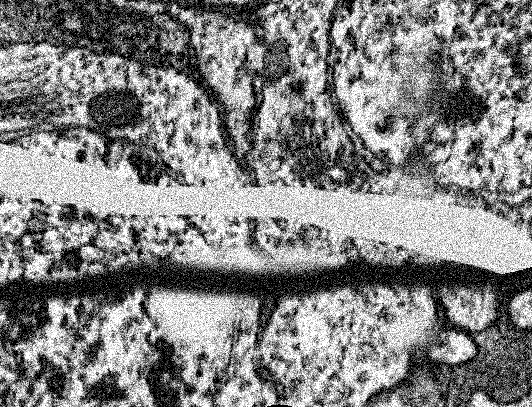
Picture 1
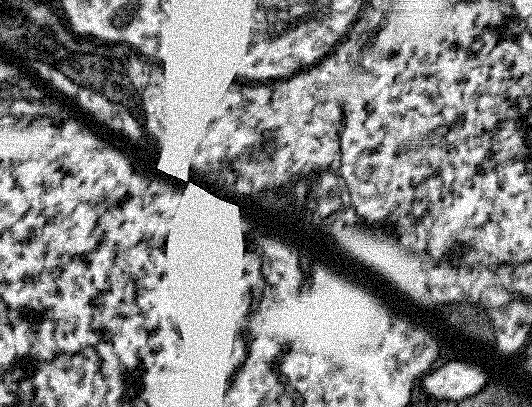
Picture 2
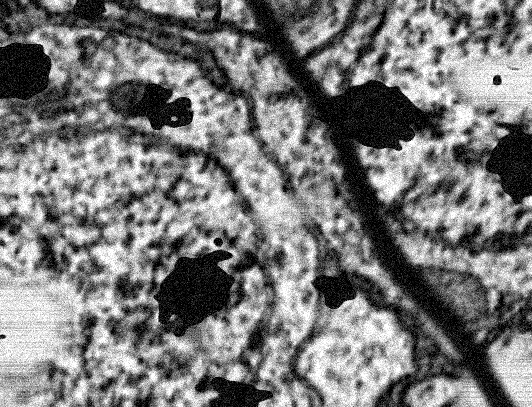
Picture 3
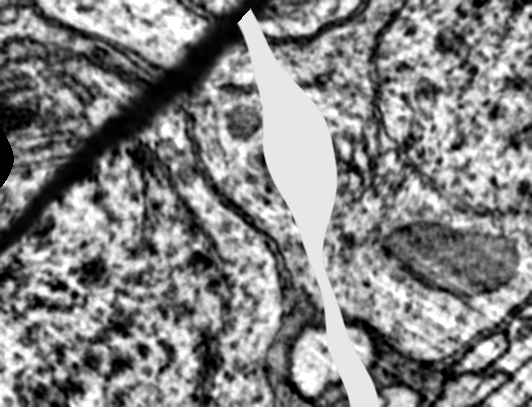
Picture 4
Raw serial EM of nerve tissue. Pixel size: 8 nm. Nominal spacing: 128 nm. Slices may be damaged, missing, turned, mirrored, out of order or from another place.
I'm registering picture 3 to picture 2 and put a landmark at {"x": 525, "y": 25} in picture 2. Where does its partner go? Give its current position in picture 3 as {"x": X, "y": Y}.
{"x": 524, "y": 8}

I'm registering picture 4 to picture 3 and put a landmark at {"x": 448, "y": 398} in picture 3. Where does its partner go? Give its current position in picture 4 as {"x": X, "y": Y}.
{"x": 441, "y": 403}

